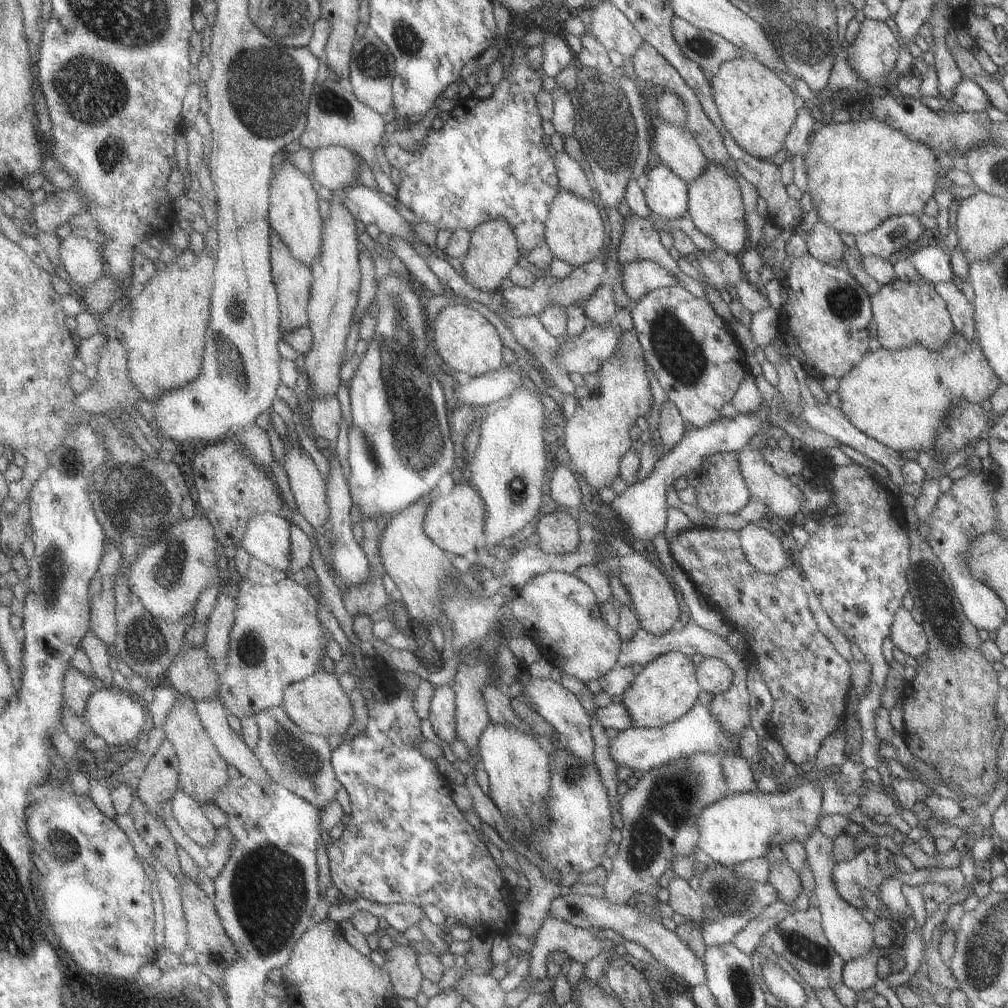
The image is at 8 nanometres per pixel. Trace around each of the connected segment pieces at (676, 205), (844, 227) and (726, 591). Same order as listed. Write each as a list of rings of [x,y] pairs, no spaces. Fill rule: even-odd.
[[[666,165],[647,168],[646,187],[643,189],[647,207],[673,221],[688,213],[688,185]]]
[[[864,115],[863,118],[855,121],[846,121],[836,123],[830,120],[825,121],[815,128],[815,131],[809,138],[809,150],[804,156],[805,168],[807,169],[807,190],[812,198],[813,209],[817,210],[820,221],[833,228],[838,232],[848,232],[848,234],[861,235],[874,230],[879,224],[882,224],[887,218],[894,215],[914,214],[922,211],[930,198],[935,194],[937,189],[938,158],[936,152],[929,146],[922,144],[920,141],[910,140],[904,133],[898,129],[892,128],[888,123],[881,120],[873,119]]]
[[[702,521],[670,539],[668,545],[674,562],[689,576],[701,599],[713,605],[715,613],[722,614],[724,620],[728,620],[754,650],[759,671],[774,699],[770,720],[767,722],[768,737],[774,737],[782,744],[787,760],[796,765],[810,765],[816,760],[824,739],[840,729],[845,719],[851,668],[849,662],[818,629],[808,607],[809,590],[802,575],[787,566],[774,574],[756,570],[745,557],[739,531],[716,529]]]

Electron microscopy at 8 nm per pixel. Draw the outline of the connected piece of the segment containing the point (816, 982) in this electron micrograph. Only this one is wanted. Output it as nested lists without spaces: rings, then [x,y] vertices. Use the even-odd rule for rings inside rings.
[[[815,904],[807,909],[794,911],[761,936],[762,945],[768,946],[770,955],[787,960],[798,970],[802,980],[814,990],[842,984],[842,969],[846,962],[832,948],[821,925],[821,912]]]

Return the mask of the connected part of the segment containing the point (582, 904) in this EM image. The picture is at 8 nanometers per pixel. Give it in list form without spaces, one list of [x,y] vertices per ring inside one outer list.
[[[569,893],[567,895],[558,895],[552,900],[548,917],[560,919],[585,929],[590,927],[612,928],[620,937],[644,946],[663,967],[671,970],[680,985],[693,987],[694,985],[704,985],[706,982],[702,958],[696,957],[687,943],[680,940],[674,931],[666,929],[661,922],[641,913],[630,904],[615,905],[606,897],[598,898],[590,895]]]

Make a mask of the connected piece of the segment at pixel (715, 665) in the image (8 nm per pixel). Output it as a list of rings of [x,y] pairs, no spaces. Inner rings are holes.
[[[704,657],[695,671],[701,690],[715,696],[726,692],[733,681],[732,668],[718,657]]]

